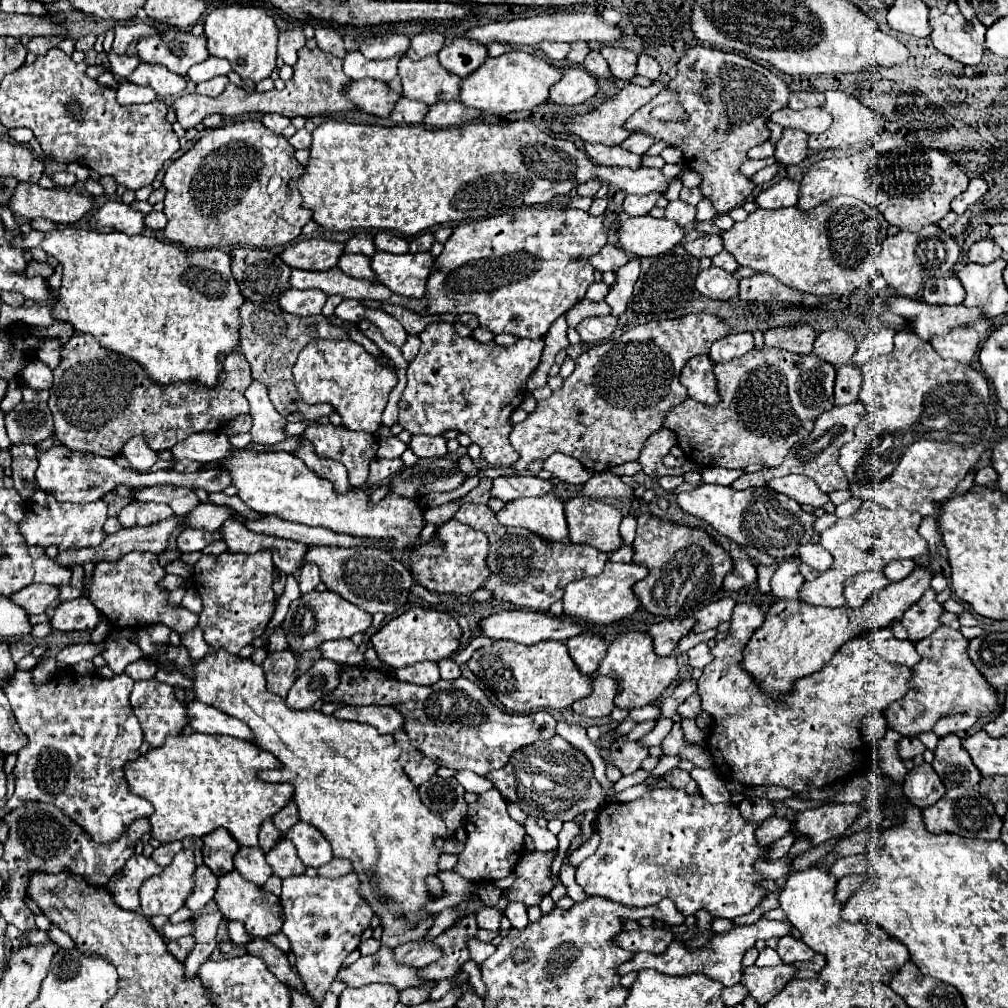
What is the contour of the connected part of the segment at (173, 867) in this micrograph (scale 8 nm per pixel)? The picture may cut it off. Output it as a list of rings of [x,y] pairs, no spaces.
[[[181,849],[173,861],[159,873],[143,881],[141,885],[141,909],[145,917],[153,915],[171,915],[181,909],[187,899],[193,881],[191,875],[195,871],[193,851]]]

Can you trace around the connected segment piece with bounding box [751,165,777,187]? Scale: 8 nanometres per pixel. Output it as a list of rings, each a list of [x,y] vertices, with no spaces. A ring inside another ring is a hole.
[[[769,165],[769,167],[765,167],[765,169],[761,169],[759,173],[755,173],[753,177],[751,177],[751,181],[755,183],[755,187],[759,187],[759,185],[765,185],[773,175],[777,173],[777,165]]]

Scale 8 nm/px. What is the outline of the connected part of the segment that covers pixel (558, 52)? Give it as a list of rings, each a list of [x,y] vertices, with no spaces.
[[[543,41],[539,45],[539,49],[551,59],[551,61],[565,61],[569,51],[571,51],[571,45],[569,43],[551,43],[551,41]]]

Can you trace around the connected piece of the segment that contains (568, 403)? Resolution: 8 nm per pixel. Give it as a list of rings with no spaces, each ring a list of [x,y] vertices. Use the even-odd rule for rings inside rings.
[[[699,313],[671,321],[637,325],[621,337],[613,337],[603,345],[591,347],[575,361],[575,371],[563,381],[563,387],[555,389],[549,399],[539,401],[535,411],[529,413],[523,423],[513,427],[509,441],[519,451],[519,459],[513,467],[521,473],[535,459],[547,459],[557,451],[575,457],[585,469],[595,473],[607,471],[627,461],[637,461],[643,443],[663,425],[667,411],[679,405],[679,401],[687,399],[687,389],[679,383],[679,373],[685,363],[695,355],[709,353],[711,345],[725,335],[729,335],[729,327],[725,323],[713,315]]]

